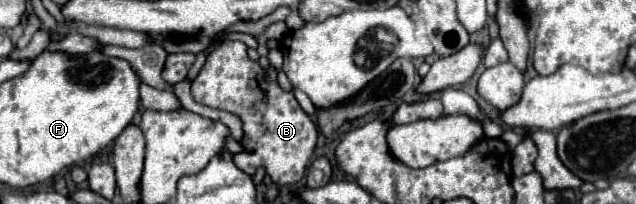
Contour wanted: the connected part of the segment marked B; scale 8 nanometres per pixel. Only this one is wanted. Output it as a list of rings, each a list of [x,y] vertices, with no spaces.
[[[222,41],[218,43],[206,57],[206,63],[202,65],[198,77],[192,81],[192,97],[208,107],[214,109],[224,109],[230,111],[234,115],[238,115],[244,123],[244,153],[234,155],[234,163],[238,163],[238,169],[246,171],[248,175],[254,175],[254,171],[258,167],[264,167],[266,173],[272,177],[272,181],[276,185],[290,185],[290,183],[298,183],[304,177],[304,169],[312,157],[312,151],[316,147],[316,139],[318,139],[318,129],[312,123],[312,119],[302,111],[302,107],[298,105],[298,101],[294,99],[292,93],[286,93],[278,87],[276,83],[276,69],[272,67],[268,73],[264,73],[264,69],[256,63],[248,59],[248,47],[240,41]]]

